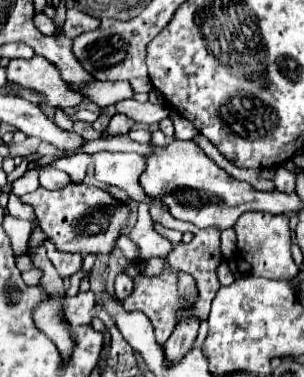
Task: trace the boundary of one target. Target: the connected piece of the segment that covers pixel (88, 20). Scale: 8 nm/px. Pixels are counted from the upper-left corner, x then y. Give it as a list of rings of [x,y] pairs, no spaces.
[[[67,10],[67,20],[65,20],[65,26],[63,26],[63,34],[67,38],[75,38],[77,34],[95,30],[97,26],[99,26],[97,18],[91,18],[91,16],[87,16],[79,10]]]

